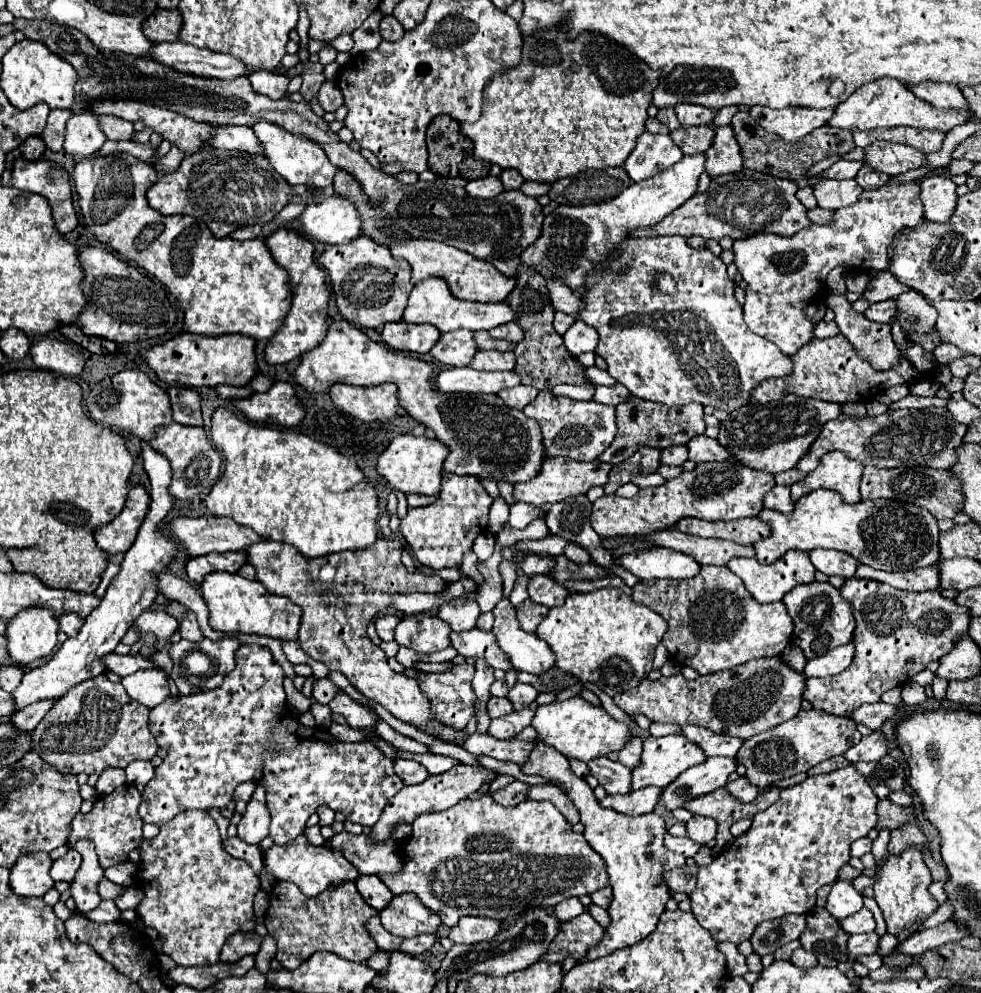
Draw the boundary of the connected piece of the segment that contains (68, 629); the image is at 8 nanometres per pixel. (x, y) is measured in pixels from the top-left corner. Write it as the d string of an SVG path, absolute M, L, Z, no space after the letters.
M67 613L67 615L63 615L63 617L59 619L59 627L61 627L61 631L63 631L67 637L75 637L75 635L79 633L81 625L83 625L83 619L81 619L81 617L75 617L75 613Z

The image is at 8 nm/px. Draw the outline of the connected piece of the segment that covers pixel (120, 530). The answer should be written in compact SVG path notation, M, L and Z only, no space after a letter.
M133 485L127 493L123 511L111 523L95 529L97 545L109 555L125 553L133 545L139 525L147 515L147 509L149 509L149 495L145 487Z

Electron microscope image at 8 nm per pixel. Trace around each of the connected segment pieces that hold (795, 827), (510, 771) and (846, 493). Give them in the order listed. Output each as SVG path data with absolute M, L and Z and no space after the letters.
M855 765L837 769L825 775L807 777L795 787L787 787L781 799L753 817L749 831L737 837L729 849L719 853L711 865L699 867L697 889L691 893L693 915L701 927L709 929L715 941L731 941L739 945L751 939L757 925L789 913L809 913L815 907L815 893L819 887L833 883L837 871L849 861L849 847L853 841L865 837L877 823L877 797L869 783L859 775Z
M481 755L478 758L483 767L491 769L491 771L495 771L495 773L507 773L507 775L513 775L515 779L527 781L527 783L531 783L531 785L547 783L547 781L543 781L543 779L539 779L539 777L525 777L525 775L521 773L519 765L515 765L515 763L511 763L511 761L497 761L497 759L491 759L491 757L484 755Z
M829 451L819 459L817 469L813 469L805 479L791 485L793 501L805 493L815 489L831 489L837 491L843 501L857 503L859 499L859 479L863 473L863 465L853 459L847 459L839 451Z

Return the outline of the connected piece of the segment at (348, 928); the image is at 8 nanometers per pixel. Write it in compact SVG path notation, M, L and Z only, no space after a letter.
M345 881L341 885L331 885L331 889L325 889L319 897L305 899L301 907L289 907L289 885L277 883L273 887L273 891L269 893L269 909L265 913L265 927L269 931L269 937L273 937L277 943L277 955L275 955L277 961L285 969L295 969L299 963L309 959L315 951L331 951L349 961L367 961L369 957L373 957L377 953L377 943L371 937L371 933L367 933L365 923L375 915L377 915L377 911L371 909L363 901L363 897L357 891L353 881Z

